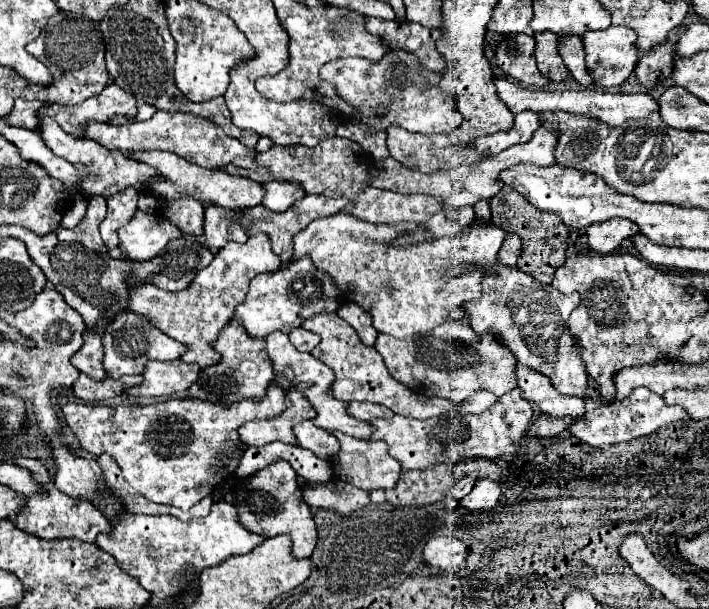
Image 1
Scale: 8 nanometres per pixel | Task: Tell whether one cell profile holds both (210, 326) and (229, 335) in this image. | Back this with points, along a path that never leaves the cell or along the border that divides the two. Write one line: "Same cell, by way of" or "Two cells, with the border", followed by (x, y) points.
Two cells, with the border (201, 369), (210, 367), (212, 364), (220, 361), (221, 356), (210, 346), (210, 342), (214, 341), (218, 337), (220, 330), (232, 320)

